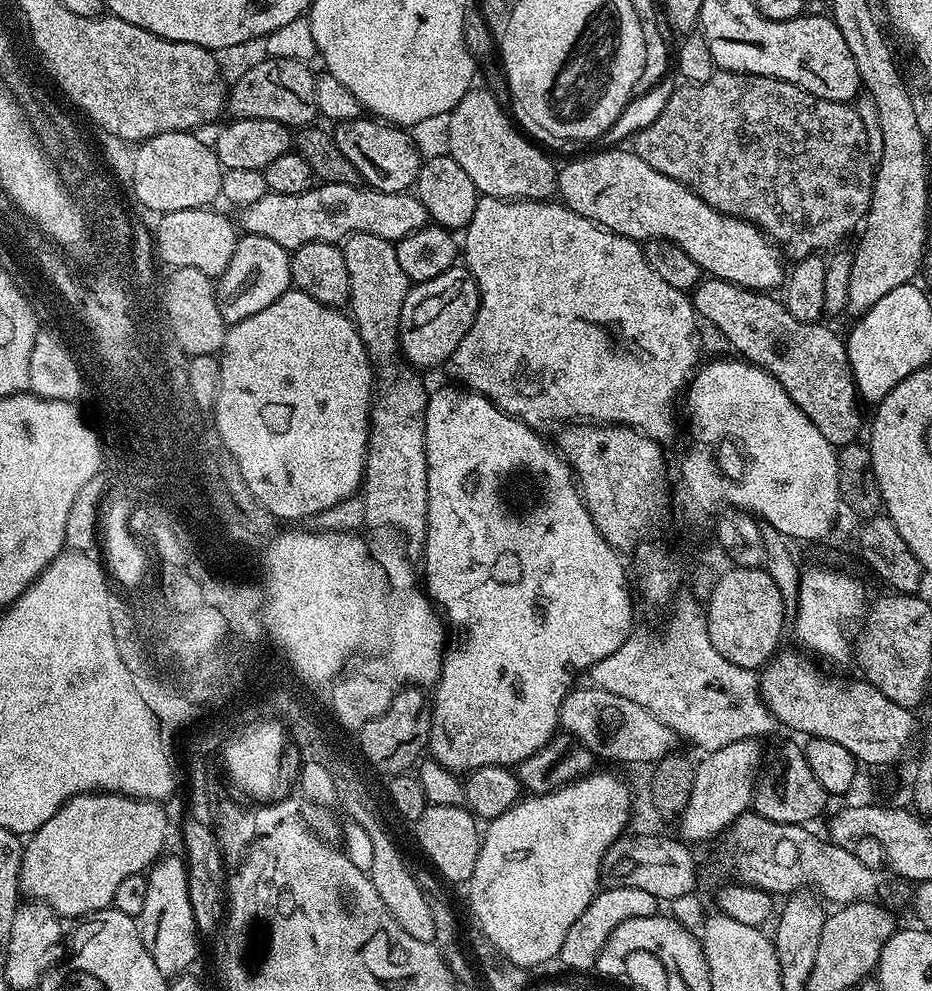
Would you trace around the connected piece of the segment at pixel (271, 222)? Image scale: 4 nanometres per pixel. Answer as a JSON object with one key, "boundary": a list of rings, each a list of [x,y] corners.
{"boundary":[[[317,183],[302,194],[270,192],[239,209],[238,224],[249,236],[261,236],[295,250],[310,242],[339,245],[355,232],[374,234],[393,242],[429,227],[426,206],[411,191],[384,193],[360,184]]]}

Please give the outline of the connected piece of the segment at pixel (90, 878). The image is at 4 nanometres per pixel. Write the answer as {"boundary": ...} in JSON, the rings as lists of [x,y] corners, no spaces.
{"boundary":[[[82,792],[79,796],[74,796],[61,804],[60,809],[50,817],[47,822],[27,837],[24,844],[24,857],[20,867],[20,890],[29,901],[47,904],[61,918],[76,916],[75,918],[87,918],[93,912],[100,912],[103,908],[109,907],[118,890],[118,885],[125,879],[130,878],[130,874],[139,872],[147,873],[148,869],[161,859],[165,851],[164,843],[168,840],[168,816],[164,813],[165,805],[154,800],[137,800],[135,796],[122,796],[111,792]]]}

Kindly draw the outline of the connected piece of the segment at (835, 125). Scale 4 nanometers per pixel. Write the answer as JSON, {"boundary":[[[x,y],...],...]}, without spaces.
{"boundary":[[[718,70],[706,82],[701,84],[685,83],[683,87],[676,86],[658,118],[655,118],[654,122],[635,135],[634,151],[637,156],[642,158],[642,162],[654,166],[654,170],[658,170],[658,174],[666,174],[670,178],[682,182],[690,191],[698,194],[698,198],[702,198],[702,202],[714,206],[714,210],[718,210],[724,216],[736,216],[740,220],[749,220],[769,240],[776,241],[785,253],[792,252],[791,259],[793,261],[804,260],[810,254],[824,254],[843,245],[840,243],[852,231],[855,233],[863,225],[864,217],[867,216],[868,207],[872,201],[874,162],[868,157],[868,139],[864,123],[851,103],[818,98],[814,94],[802,90],[797,84],[791,84],[773,76],[751,76],[745,72],[721,72]]]}

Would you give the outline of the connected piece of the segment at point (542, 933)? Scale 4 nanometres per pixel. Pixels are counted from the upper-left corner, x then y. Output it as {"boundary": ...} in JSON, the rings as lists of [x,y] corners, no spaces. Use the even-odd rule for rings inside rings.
{"boundary":[[[593,770],[587,776],[581,776],[579,780],[573,780],[571,784],[562,786],[553,792],[521,798],[517,800],[513,808],[506,810],[506,814],[498,814],[498,818],[487,821],[480,841],[478,862],[474,866],[471,880],[467,881],[472,888],[470,900],[476,900],[476,914],[480,915],[480,920],[484,920],[484,928],[488,931],[488,936],[491,936],[492,940],[496,940],[496,944],[499,944],[500,948],[504,948],[504,952],[508,952],[508,956],[512,956],[512,960],[520,960],[520,964],[536,964],[536,960],[544,960],[544,956],[552,956],[552,952],[556,952],[556,944],[560,944],[561,941],[566,942],[566,938],[570,934],[570,926],[574,926],[574,922],[578,922],[578,918],[582,918],[582,914],[590,906],[593,896],[601,887],[600,863],[606,850],[615,840],[625,835],[627,828],[624,827],[627,826],[631,816],[632,792],[628,789],[627,782],[612,772]]]}

